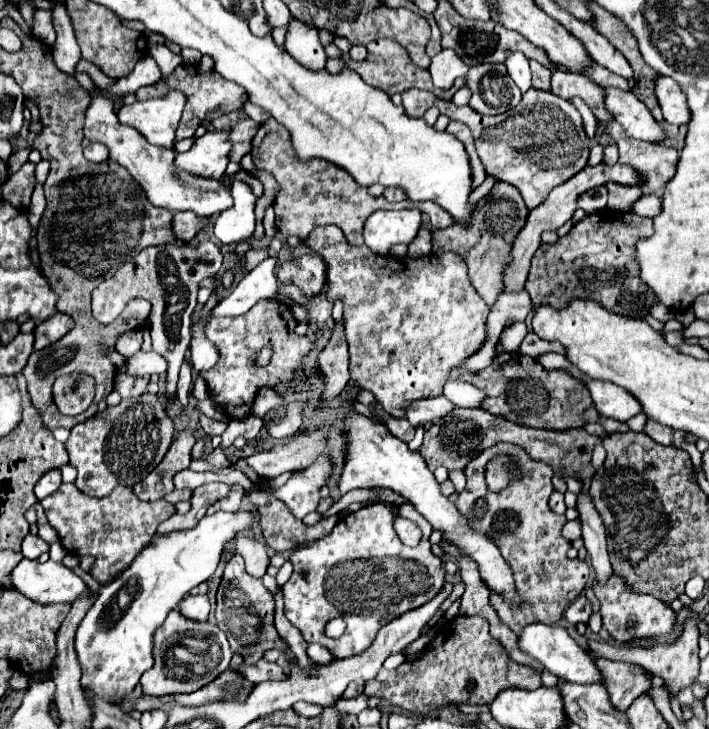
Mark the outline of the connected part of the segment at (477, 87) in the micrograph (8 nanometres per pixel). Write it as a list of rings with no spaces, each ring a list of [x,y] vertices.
[[[504,64],[472,66],[466,82],[472,90],[470,106],[480,114],[500,114],[518,106],[522,100],[520,88],[508,76]]]

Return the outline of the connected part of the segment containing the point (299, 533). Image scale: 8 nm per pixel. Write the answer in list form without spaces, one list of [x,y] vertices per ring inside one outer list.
[[[250,492],[250,500],[256,506],[256,512],[260,512],[262,534],[268,546],[276,552],[292,552],[324,538],[338,522],[338,517],[333,515],[316,526],[306,526],[288,512],[286,504],[280,504],[280,500],[272,498],[268,492]]]

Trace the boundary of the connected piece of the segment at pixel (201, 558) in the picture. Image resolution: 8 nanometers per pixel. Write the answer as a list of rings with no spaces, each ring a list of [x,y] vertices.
[[[218,510],[212,516],[204,516],[190,530],[180,530],[180,532],[170,532],[160,536],[154,534],[150,544],[140,554],[136,554],[132,564],[114,582],[106,586],[96,584],[96,580],[92,580],[80,567],[73,569],[80,578],[86,578],[86,584],[94,588],[96,592],[96,600],[92,608],[88,610],[88,616],[84,616],[84,620],[80,622],[76,632],[76,642],[74,642],[78,662],[82,666],[82,680],[80,680],[82,688],[86,692],[92,692],[94,698],[102,698],[110,704],[120,704],[124,696],[128,696],[136,688],[136,684],[140,682],[140,676],[154,666],[154,656],[152,656],[154,634],[162,626],[166,616],[178,608],[182,596],[186,596],[194,586],[198,586],[200,582],[206,582],[214,574],[224,544],[236,538],[238,534],[246,534],[246,536],[252,534],[254,528],[256,528],[256,512]]]

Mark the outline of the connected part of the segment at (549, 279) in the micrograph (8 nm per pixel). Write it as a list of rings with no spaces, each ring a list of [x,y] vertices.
[[[602,210],[598,214],[586,216],[584,220],[574,224],[566,236],[558,238],[556,244],[540,244],[540,248],[536,250],[536,254],[532,258],[532,266],[530,266],[530,276],[526,280],[526,290],[532,298],[532,304],[534,306],[548,304],[548,302],[560,304],[560,300],[570,300],[570,296],[576,296],[576,298],[596,300],[610,312],[616,312],[622,316],[644,318],[648,314],[648,308],[658,300],[656,300],[656,296],[652,296],[652,292],[648,292],[648,288],[644,288],[644,284],[640,284],[632,248],[634,248],[636,240],[650,236],[650,234],[652,234],[652,220],[644,218],[644,216],[636,216],[632,212]]]

